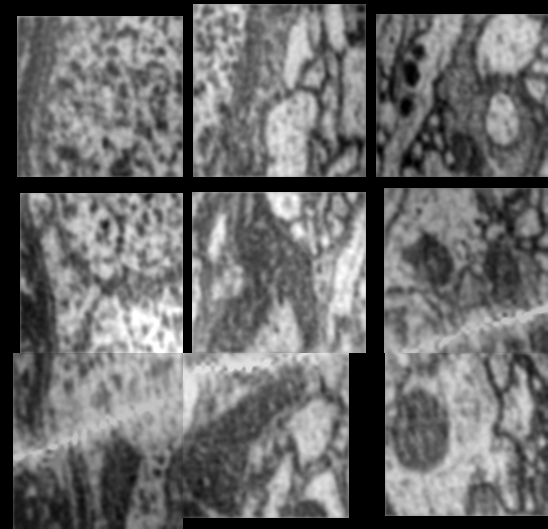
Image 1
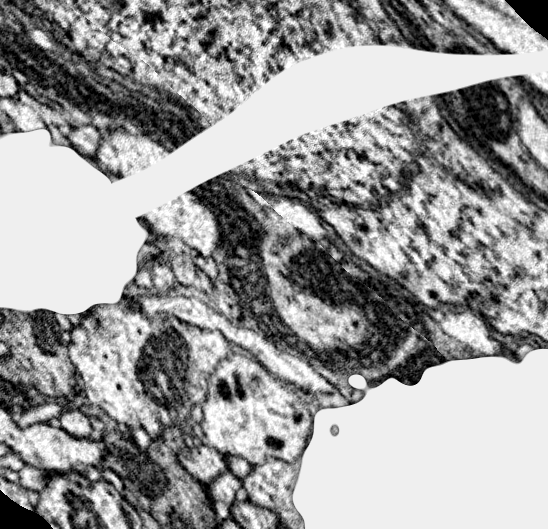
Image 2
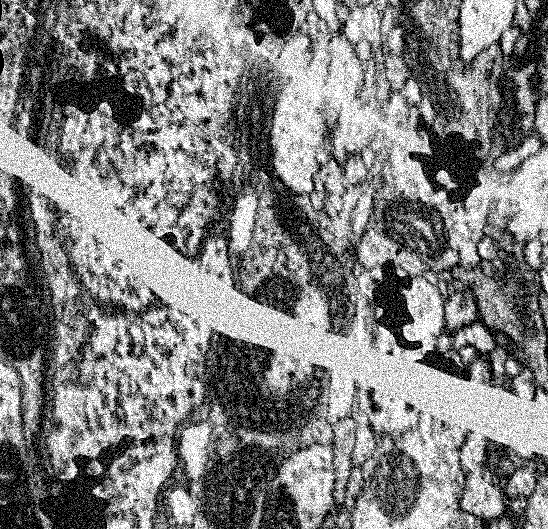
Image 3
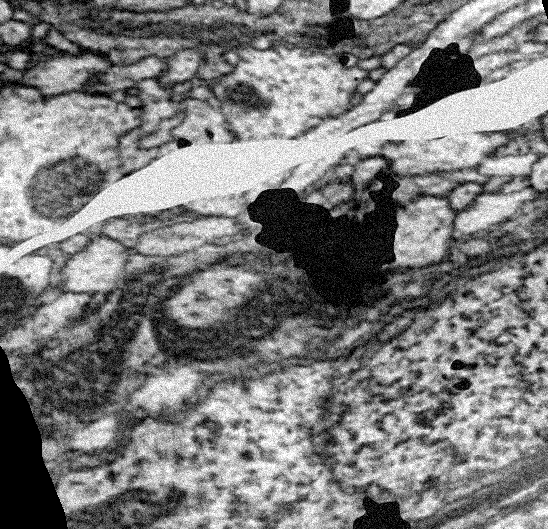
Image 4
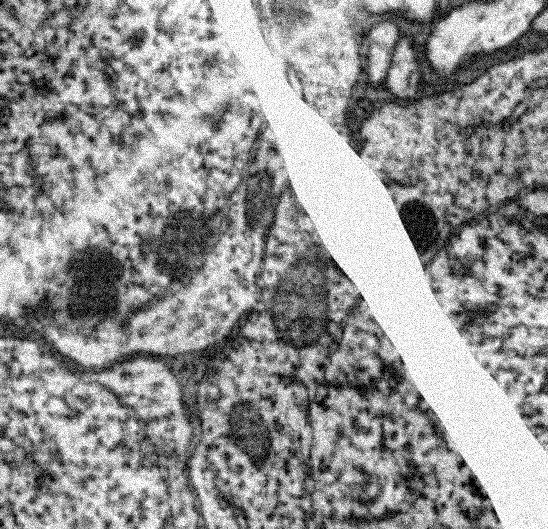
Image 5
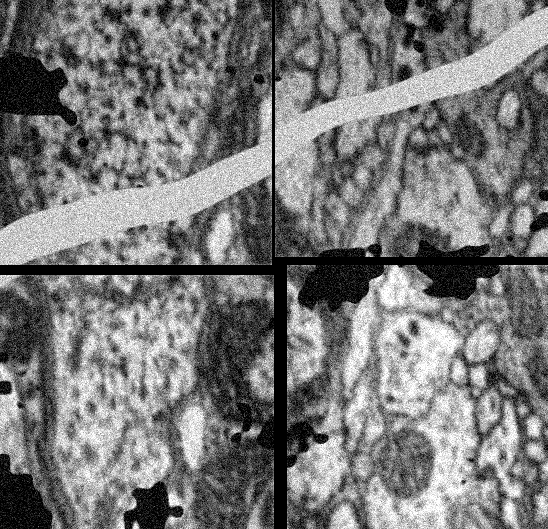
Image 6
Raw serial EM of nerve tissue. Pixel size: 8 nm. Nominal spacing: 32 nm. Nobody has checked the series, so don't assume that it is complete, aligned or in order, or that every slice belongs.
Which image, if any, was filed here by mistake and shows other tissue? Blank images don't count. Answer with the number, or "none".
5

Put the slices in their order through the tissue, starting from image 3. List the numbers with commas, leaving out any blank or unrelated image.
3, 2, 6, 1, 4

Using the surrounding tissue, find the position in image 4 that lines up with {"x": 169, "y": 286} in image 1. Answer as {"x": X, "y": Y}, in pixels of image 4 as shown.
{"x": 312, "y": 412}

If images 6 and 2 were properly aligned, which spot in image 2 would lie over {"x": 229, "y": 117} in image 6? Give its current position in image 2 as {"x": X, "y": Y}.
{"x": 174, "y": 118}

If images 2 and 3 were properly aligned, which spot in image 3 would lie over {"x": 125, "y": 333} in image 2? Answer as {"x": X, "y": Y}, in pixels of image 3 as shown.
{"x": 417, "y": 175}

